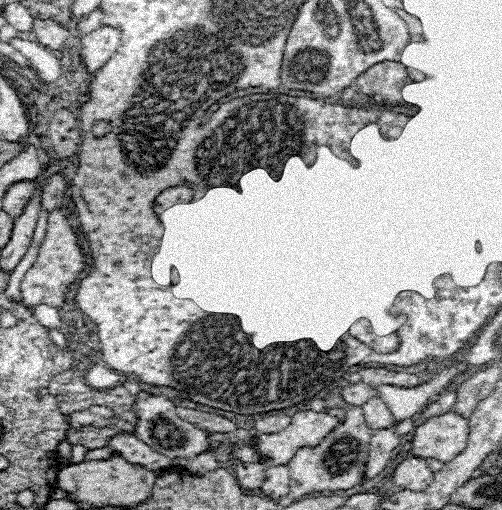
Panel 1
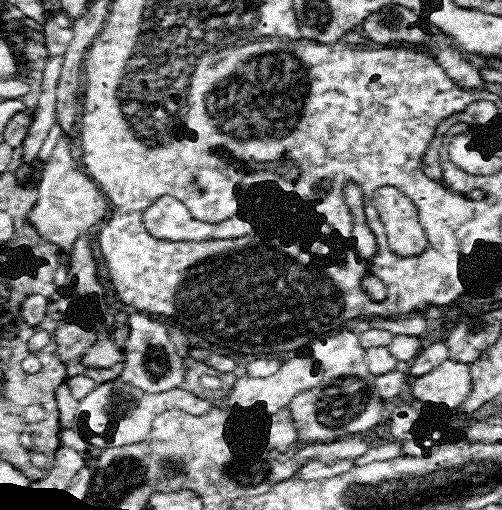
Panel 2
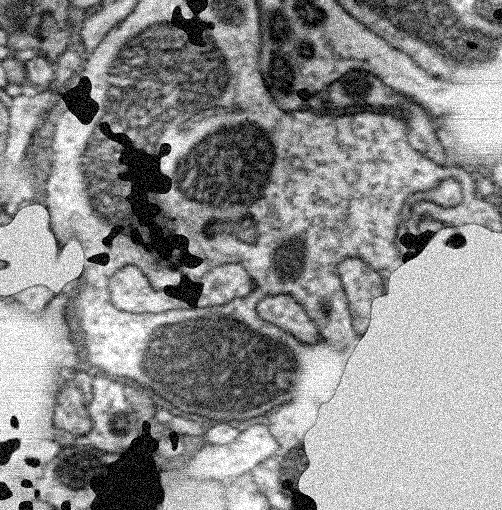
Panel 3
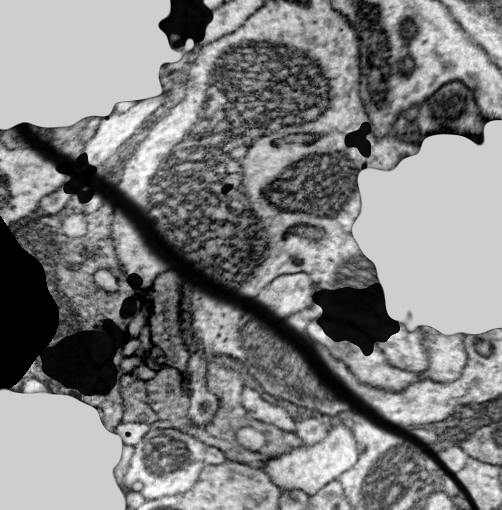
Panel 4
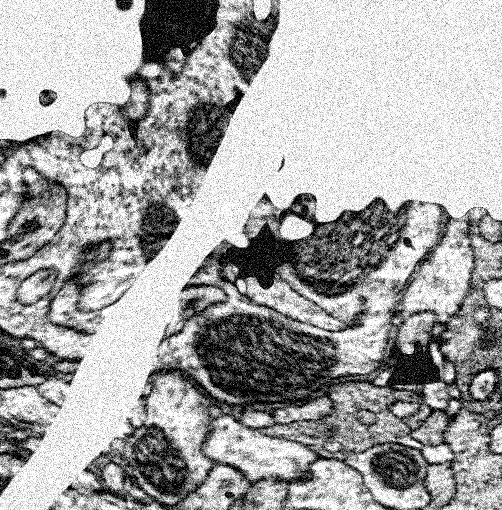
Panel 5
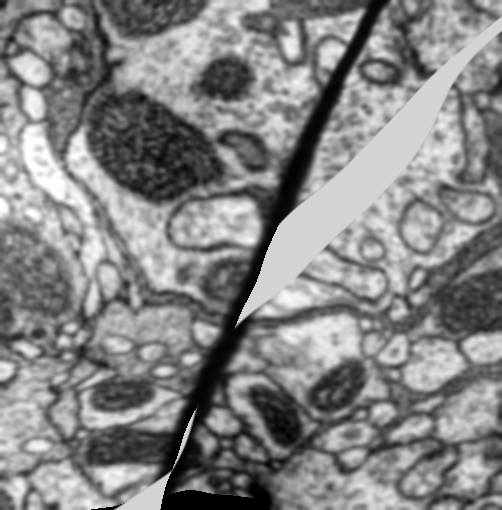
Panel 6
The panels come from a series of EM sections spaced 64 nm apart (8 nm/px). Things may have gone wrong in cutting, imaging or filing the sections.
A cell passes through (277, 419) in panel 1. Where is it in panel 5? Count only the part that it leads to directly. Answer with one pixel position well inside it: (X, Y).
(257, 420)

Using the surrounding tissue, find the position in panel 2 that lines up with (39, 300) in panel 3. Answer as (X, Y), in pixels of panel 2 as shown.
(75, 233)

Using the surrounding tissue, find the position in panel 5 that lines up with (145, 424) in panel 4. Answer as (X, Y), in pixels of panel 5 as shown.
(420, 445)

